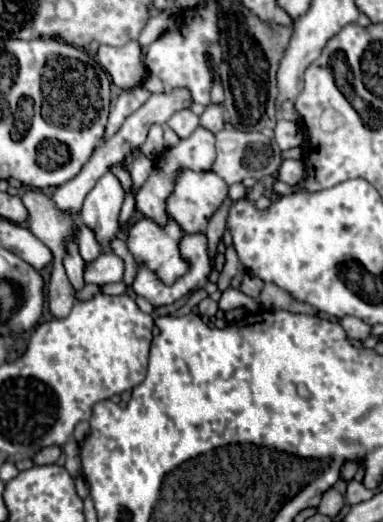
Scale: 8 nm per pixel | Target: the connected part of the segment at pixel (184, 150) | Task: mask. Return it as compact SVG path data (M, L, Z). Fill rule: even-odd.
M198 125L198 129L188 137L182 139L176 147L166 149L164 153L160 153L160 157L154 161L154 169L148 177L148 181L142 185L142 189L136 193L136 209L148 217L148 219L156 219L156 223L160 223L160 227L164 227L164 223L168 223L168 215L162 209L164 207L164 199L170 195L172 185L174 185L174 177L178 169L194 169L194 171L208 171L210 165L214 163L216 157L216 149L214 149L214 141L216 135L212 131L204 131L204 127Z

